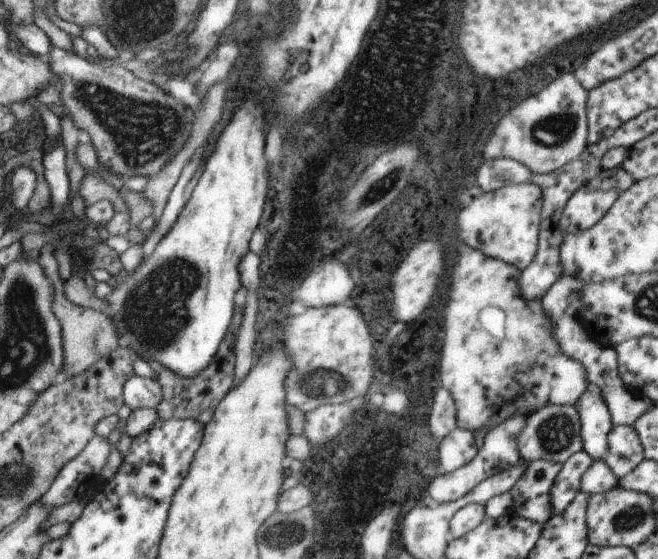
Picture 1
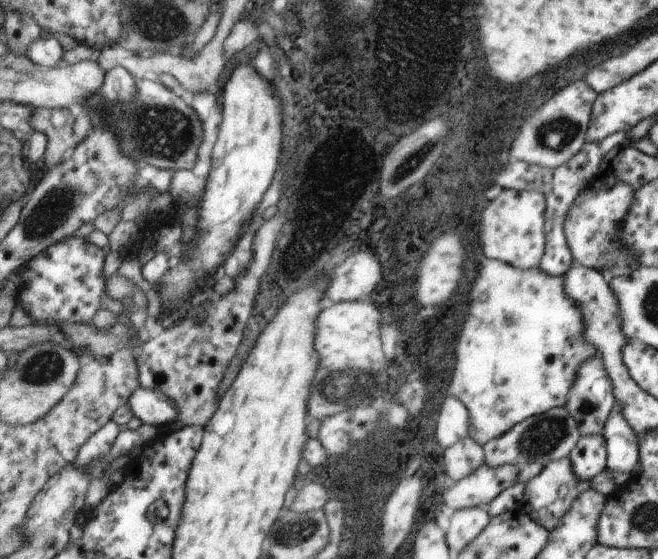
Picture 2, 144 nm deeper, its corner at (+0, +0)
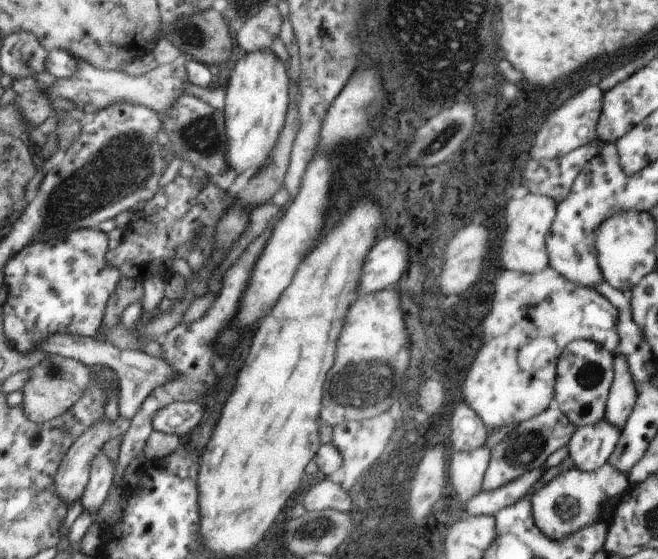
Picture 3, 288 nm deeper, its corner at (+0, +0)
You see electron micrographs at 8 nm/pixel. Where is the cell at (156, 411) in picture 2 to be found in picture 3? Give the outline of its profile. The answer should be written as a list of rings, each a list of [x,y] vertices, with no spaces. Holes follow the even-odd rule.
[[[175,402],[161,408],[153,418],[155,432],[165,432],[171,436],[179,436],[183,440],[189,438],[191,430],[199,426],[203,420],[205,408],[211,408],[209,402]]]

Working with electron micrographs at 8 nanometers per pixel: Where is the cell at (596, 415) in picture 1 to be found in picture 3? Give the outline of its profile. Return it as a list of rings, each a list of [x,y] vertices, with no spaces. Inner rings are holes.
[[[575,340],[567,344],[567,348],[563,348],[563,354],[557,362],[553,406],[559,408],[575,428],[591,426],[605,418],[607,396],[613,384],[613,364],[613,354],[593,340]]]

